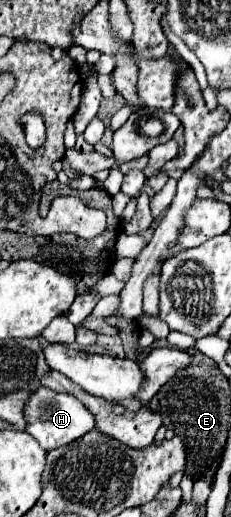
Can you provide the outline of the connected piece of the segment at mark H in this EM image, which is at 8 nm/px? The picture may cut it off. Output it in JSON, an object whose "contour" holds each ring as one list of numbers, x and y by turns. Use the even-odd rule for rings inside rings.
{"contour":[[39,388,35,394,31,394,29,404,25,408,27,418,27,432,41,444,43,450,53,450,65,444,71,444,73,440,85,436,89,430,95,428,95,420,91,418,91,412,85,410,85,406,71,394,61,394,51,388]]}

